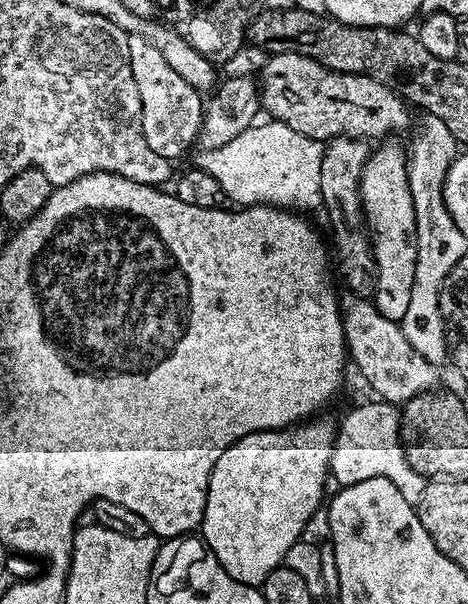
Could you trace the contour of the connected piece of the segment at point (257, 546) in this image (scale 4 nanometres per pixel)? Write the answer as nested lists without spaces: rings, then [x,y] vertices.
[[[309,419],[303,423],[297,423],[286,429],[274,429],[272,431],[262,431],[261,433],[251,433],[242,439],[235,441],[230,447],[226,447],[226,451],[222,451],[222,455],[218,459],[218,463],[214,463],[214,471],[210,475],[210,483],[208,484],[208,494],[206,495],[206,511],[204,518],[200,524],[199,532],[202,534],[205,543],[210,547],[210,551],[214,551],[214,555],[218,559],[218,563],[225,571],[234,579],[238,579],[238,583],[246,583],[247,585],[263,586],[266,575],[270,575],[270,571],[281,568],[285,564],[285,557],[290,547],[295,545],[296,541],[301,540],[305,536],[304,528],[308,525],[308,520],[316,513],[316,508],[325,500],[324,484],[330,481],[330,466],[332,464],[332,443],[336,439],[336,429],[328,421],[320,421],[321,419]]]

